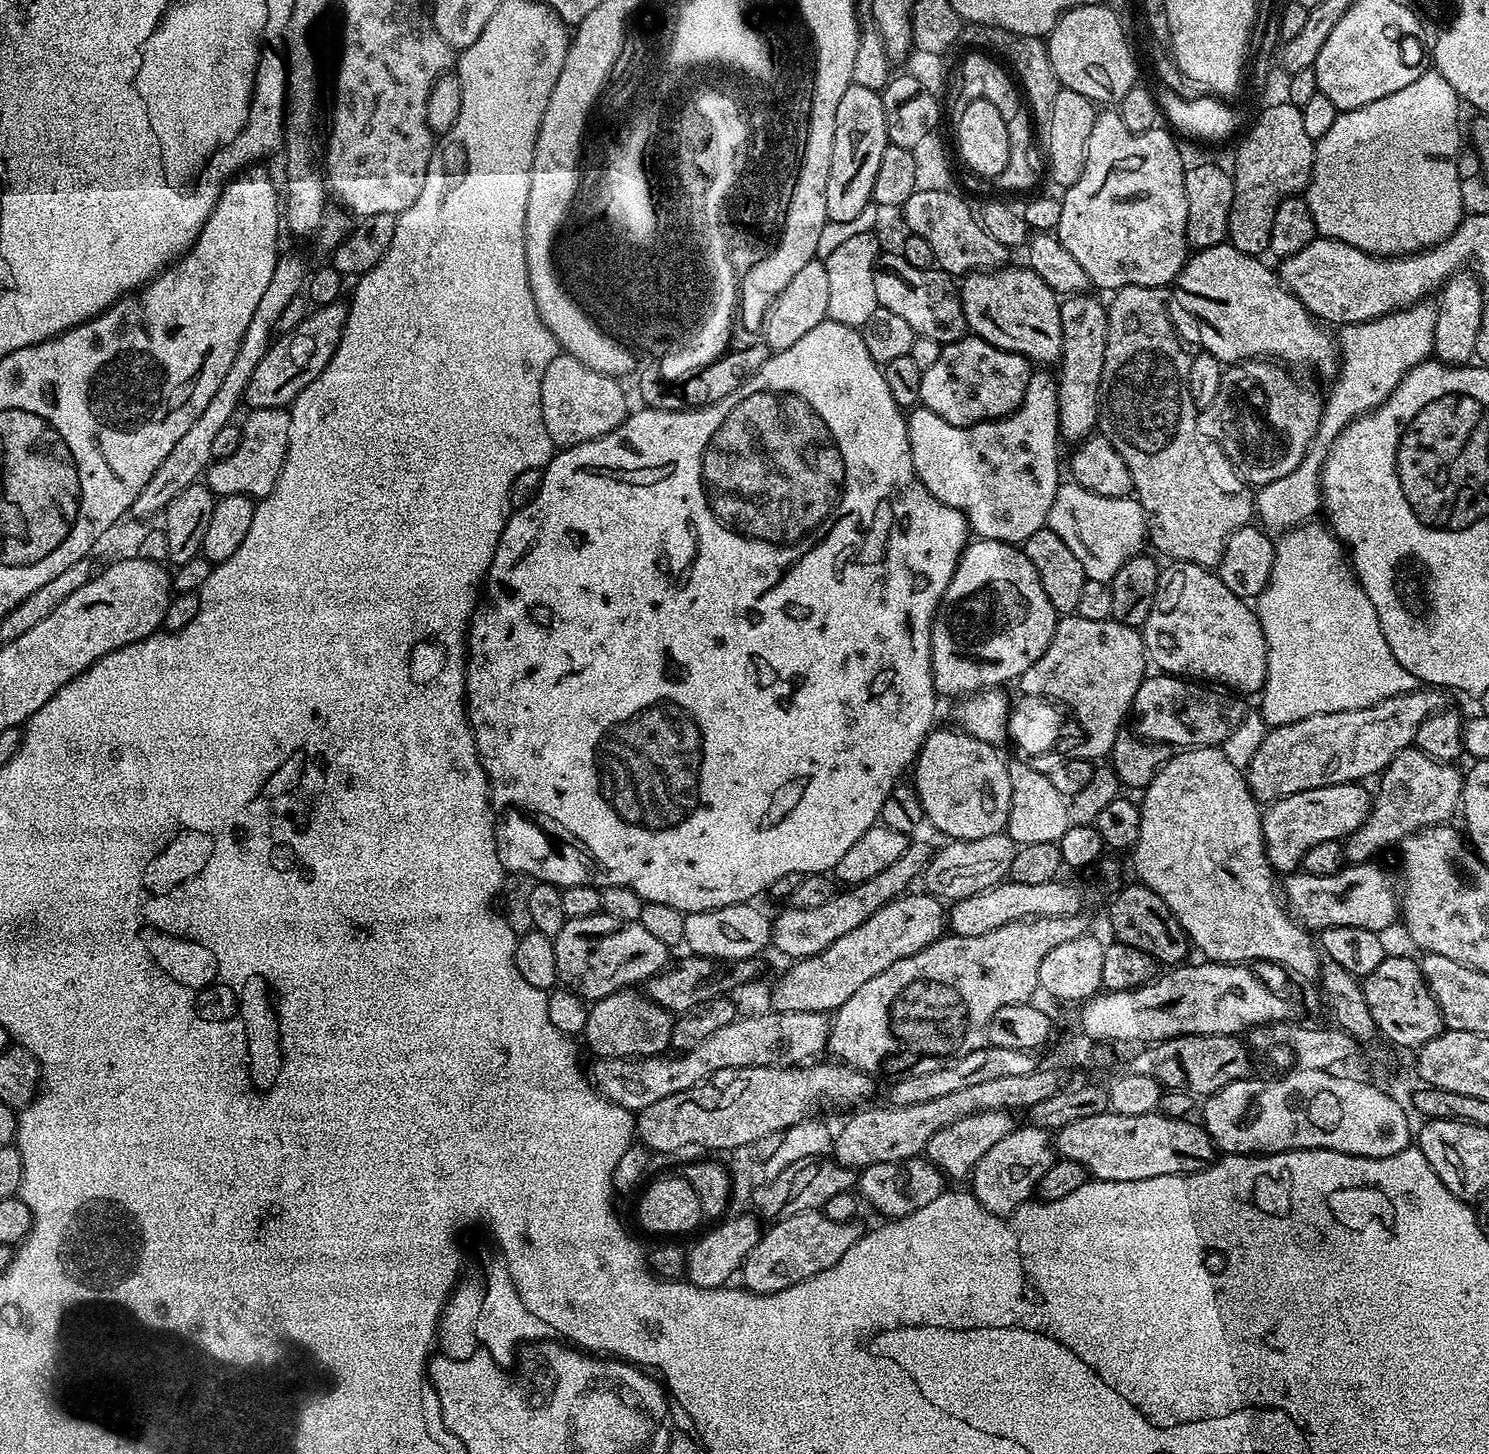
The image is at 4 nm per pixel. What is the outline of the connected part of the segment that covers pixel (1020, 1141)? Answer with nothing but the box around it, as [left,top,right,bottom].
[970,1127,1054,1216]

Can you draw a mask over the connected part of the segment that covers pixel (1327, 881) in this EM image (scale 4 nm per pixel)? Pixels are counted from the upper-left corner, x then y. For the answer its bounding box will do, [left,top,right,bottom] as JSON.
[1282,864,1398,933]

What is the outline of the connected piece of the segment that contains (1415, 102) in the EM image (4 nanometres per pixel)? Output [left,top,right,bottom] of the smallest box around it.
[1306,70,1466,256]

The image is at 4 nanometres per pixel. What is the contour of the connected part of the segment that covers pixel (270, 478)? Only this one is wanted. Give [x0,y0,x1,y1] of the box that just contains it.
[206,407,292,498]

